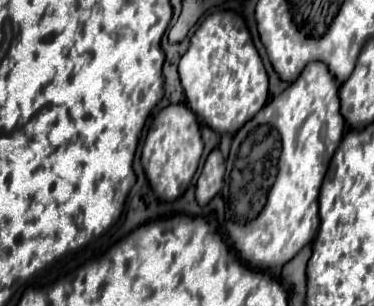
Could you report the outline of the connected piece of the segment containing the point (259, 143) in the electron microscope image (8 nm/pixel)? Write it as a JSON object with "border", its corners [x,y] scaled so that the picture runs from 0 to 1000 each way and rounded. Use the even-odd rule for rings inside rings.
{"border":[[[832,203],[751,314],[714,333],[709,353],[623,444],[596,614],[602,732],[623,810],[660,863],[693,882],[746,889],[805,810],[837,791],[853,752],[858,595],[917,438],[922,392],[906,366],[906,275],[864,203]]]}

